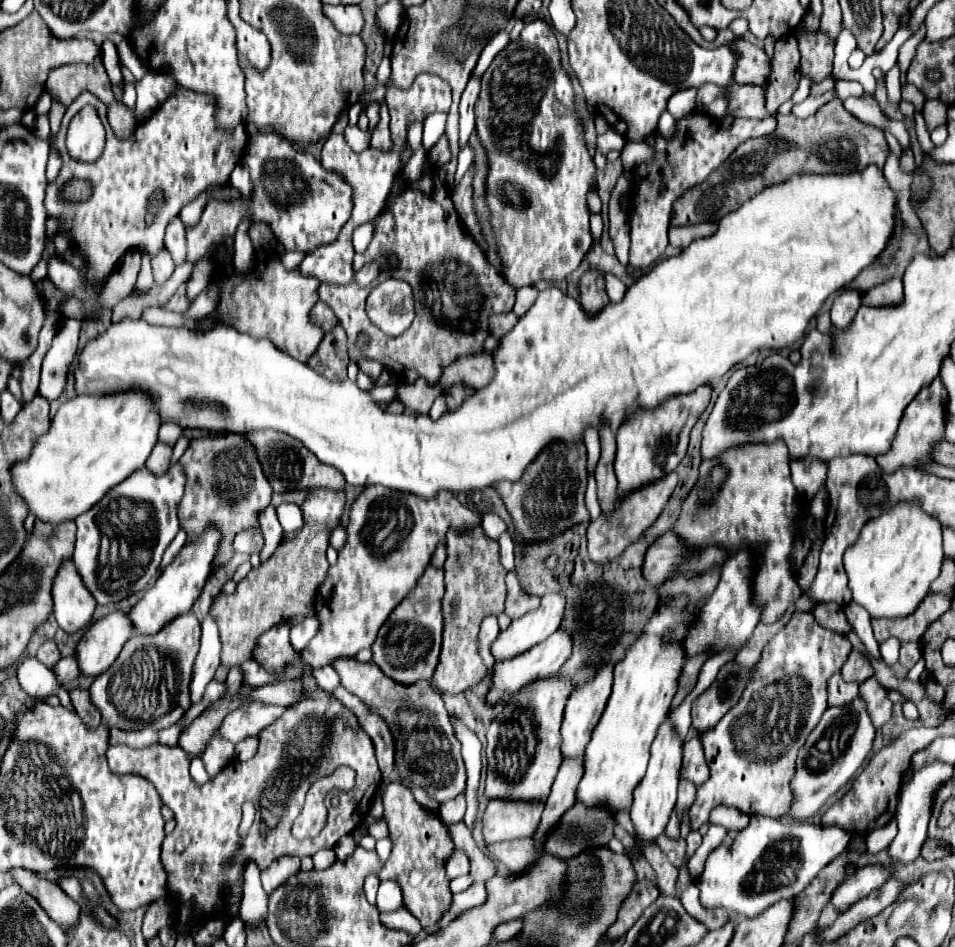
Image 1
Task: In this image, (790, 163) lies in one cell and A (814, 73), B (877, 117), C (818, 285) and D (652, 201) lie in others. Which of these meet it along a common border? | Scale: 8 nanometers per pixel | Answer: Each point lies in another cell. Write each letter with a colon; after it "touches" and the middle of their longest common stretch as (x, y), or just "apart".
A: apart
B: touches (860, 119)
C: touches (825, 174)
D: touches (719, 165)

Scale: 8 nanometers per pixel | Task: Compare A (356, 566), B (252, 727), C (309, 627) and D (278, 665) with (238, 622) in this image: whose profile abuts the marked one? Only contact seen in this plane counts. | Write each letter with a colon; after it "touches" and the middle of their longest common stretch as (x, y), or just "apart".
A: touches (317, 590)
B: apart
C: touches (306, 616)
D: touches (263, 632)

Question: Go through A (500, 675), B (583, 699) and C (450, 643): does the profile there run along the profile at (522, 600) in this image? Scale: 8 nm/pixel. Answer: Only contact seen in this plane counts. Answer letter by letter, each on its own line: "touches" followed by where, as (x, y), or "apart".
A: apart
B: apart
C: touches (506, 591)

